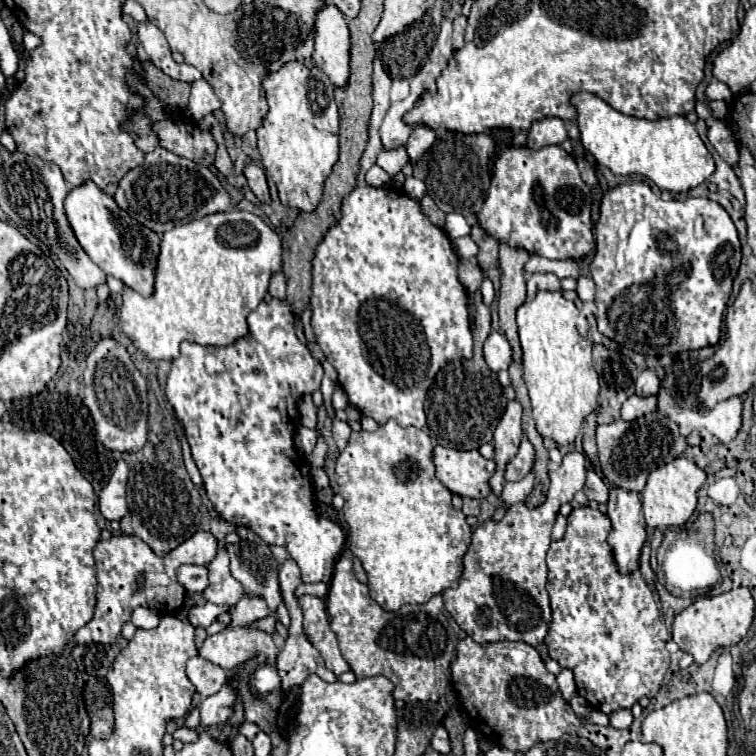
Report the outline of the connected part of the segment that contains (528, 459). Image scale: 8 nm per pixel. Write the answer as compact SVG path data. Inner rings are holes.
M523 438L519 444L519 452L505 466L505 480L509 480L509 482L521 480L527 472L531 472L533 460L535 460L535 450L533 450L531 442L527 438Z

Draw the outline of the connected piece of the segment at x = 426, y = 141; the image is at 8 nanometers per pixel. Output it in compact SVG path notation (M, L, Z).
M417 124L407 142L407 152L409 152L411 162L419 162L419 154L423 154L423 150L427 150L427 146L431 146L433 140L435 140L433 128L425 124Z

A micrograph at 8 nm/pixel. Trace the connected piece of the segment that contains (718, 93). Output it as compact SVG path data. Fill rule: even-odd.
M713 80L707 90L705 90L707 98L711 100L729 100L733 96L733 92L729 90L729 86L725 82L719 82L719 80Z

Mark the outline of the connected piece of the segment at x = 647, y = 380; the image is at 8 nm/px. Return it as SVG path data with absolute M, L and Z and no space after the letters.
M643 370L635 382L637 396L655 396L659 392L659 380L653 370Z

